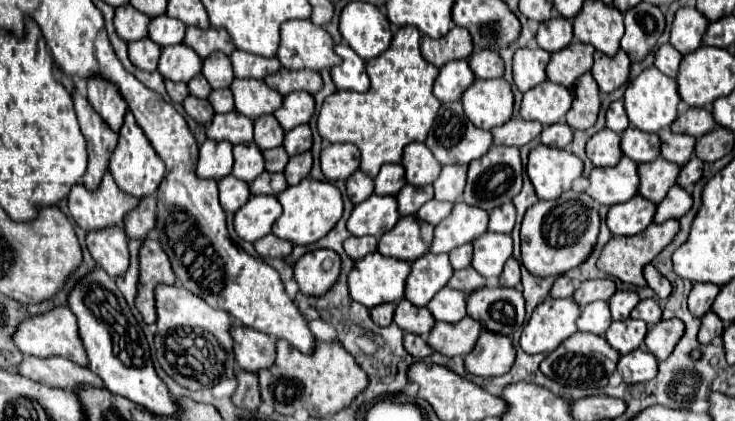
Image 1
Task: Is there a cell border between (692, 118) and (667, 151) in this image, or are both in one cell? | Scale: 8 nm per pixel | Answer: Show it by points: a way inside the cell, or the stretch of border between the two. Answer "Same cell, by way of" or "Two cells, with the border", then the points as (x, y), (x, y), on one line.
Two cells, with the border (671, 131), (676, 134), (691, 135), (691, 137), (694, 137), (698, 140)

